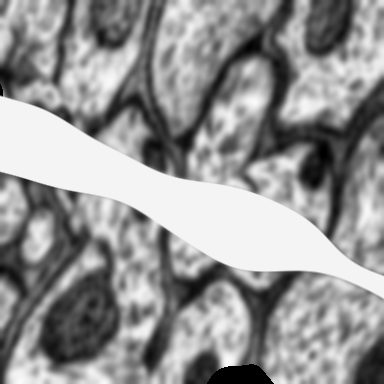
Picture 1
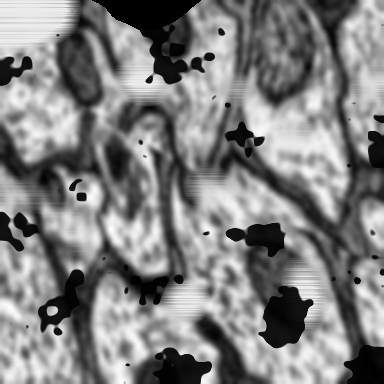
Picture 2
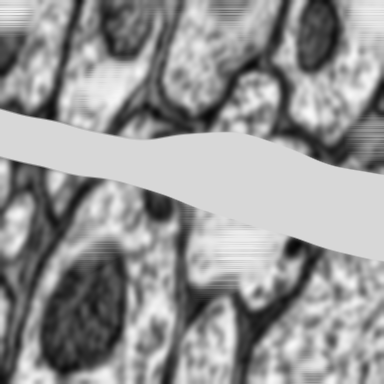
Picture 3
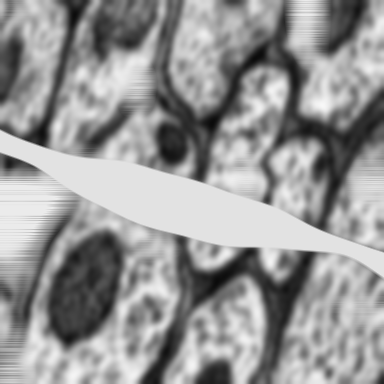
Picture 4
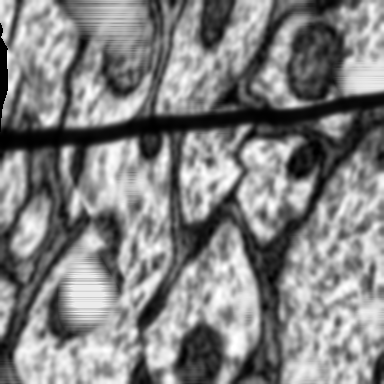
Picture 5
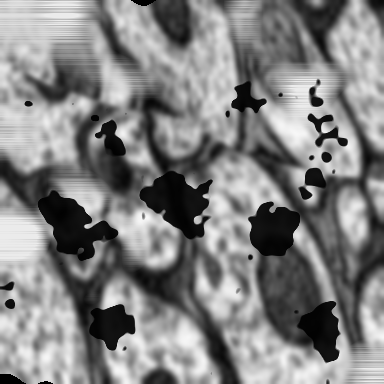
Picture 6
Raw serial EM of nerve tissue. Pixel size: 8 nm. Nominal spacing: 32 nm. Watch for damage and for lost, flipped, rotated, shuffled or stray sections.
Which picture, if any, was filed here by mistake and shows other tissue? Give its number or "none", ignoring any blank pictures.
none

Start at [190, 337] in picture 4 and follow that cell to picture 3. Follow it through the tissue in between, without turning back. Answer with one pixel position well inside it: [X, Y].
[205, 357]

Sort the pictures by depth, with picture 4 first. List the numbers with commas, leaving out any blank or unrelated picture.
4, 3, 1, 5, 2, 6

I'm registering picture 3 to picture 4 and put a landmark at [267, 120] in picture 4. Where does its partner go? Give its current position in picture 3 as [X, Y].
[263, 112]

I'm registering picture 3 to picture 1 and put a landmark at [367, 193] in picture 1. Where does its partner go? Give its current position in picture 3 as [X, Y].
[342, 266]

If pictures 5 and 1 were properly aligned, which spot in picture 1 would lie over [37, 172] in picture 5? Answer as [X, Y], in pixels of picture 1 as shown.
[36, 198]

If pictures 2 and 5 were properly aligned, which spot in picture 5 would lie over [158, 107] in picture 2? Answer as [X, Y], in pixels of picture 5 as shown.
[220, 101]

